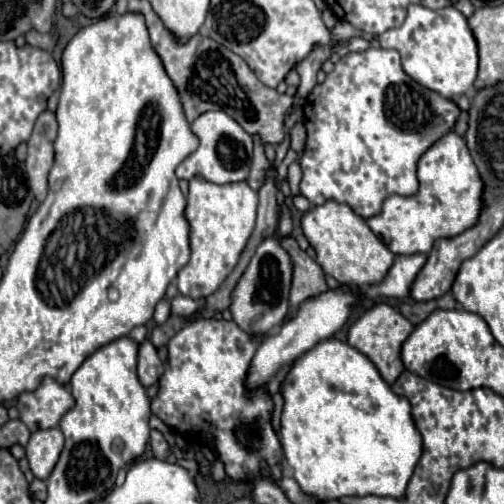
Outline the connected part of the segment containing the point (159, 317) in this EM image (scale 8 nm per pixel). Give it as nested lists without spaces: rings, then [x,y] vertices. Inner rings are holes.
[[[163,298],[163,300],[157,304],[157,308],[155,308],[153,320],[155,320],[157,324],[163,324],[163,322],[169,318],[169,308],[171,308],[171,300],[169,300],[169,298]]]

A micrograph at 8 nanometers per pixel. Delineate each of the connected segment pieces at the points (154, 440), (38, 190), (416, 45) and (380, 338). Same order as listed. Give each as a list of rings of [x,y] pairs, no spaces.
[[[151,430],[151,450],[153,450],[153,456],[159,458],[159,460],[165,460],[169,456],[169,444],[165,442],[163,434],[159,430]]]
[[[45,110],[33,128],[33,134],[27,142],[27,178],[31,192],[37,202],[43,202],[47,196],[47,174],[53,166],[53,140],[57,136],[57,120],[55,114]]]
[[[411,4],[405,22],[383,32],[377,40],[381,48],[393,48],[401,54],[401,64],[407,76],[445,98],[467,94],[477,78],[477,42],[469,28],[469,20],[455,6],[431,10]]]
[[[375,304],[351,326],[347,340],[353,348],[357,348],[361,354],[365,354],[375,364],[375,368],[379,370],[381,378],[387,384],[393,384],[397,380],[397,376],[405,370],[405,366],[401,362],[401,346],[413,330],[415,330],[415,326],[399,310],[391,308],[389,304]]]

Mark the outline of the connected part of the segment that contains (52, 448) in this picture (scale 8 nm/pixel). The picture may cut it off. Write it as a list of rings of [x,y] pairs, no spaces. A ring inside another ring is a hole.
[[[49,428],[33,432],[29,444],[25,446],[31,472],[39,480],[47,480],[63,448],[63,434],[59,428]]]

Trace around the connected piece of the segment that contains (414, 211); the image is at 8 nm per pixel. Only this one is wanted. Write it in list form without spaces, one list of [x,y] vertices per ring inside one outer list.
[[[449,132],[433,144],[417,164],[419,192],[415,196],[389,196],[383,202],[379,216],[367,218],[369,228],[393,254],[429,254],[433,242],[439,238],[455,238],[465,230],[477,226],[479,214],[485,208],[485,182],[469,154],[461,136]]]

